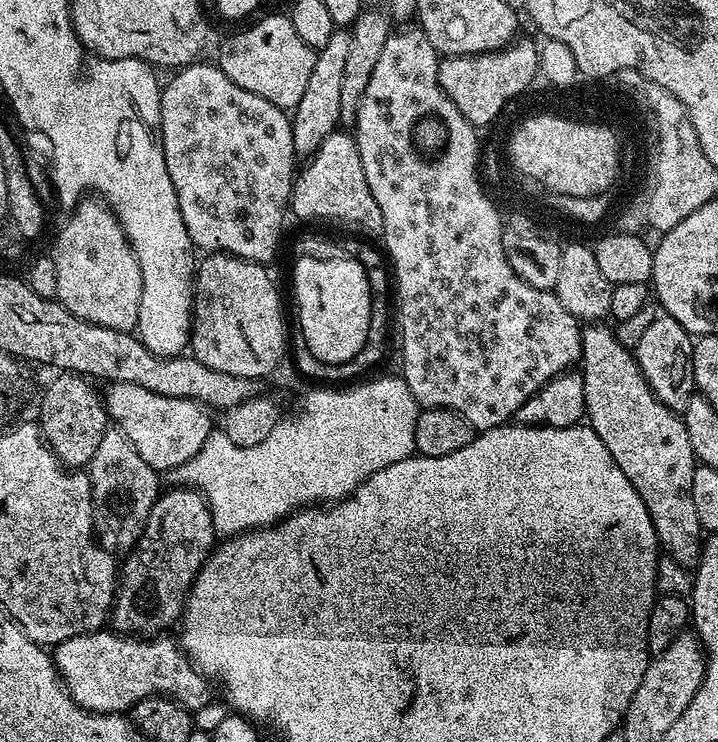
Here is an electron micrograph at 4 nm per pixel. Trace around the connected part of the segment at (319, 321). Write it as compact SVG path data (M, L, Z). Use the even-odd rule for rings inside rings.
M301 255L292 268L292 292L296 295L296 312L300 315L299 335L315 360L324 364L350 362L367 341L370 328L371 290L367 282L368 269L356 260L323 260Z

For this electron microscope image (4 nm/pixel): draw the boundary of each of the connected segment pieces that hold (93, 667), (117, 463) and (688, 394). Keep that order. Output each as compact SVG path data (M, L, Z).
M112 630L84 632L55 645L54 663L67 695L88 712L124 714L148 697L169 697L188 710L197 710L204 704L200 671L168 634L137 638Z
M110 426L102 434L102 442L98 442L98 450L94 450L94 458L86 466L86 471L92 484L92 514L99 535L101 532L110 543L117 544L123 550L131 549L140 537L162 488L156 481L157 469L142 462L130 438L126 438L120 428Z
M660 314L652 321L634 349L634 355L652 393L673 412L683 413L696 388L694 362L692 361L693 337L674 318Z

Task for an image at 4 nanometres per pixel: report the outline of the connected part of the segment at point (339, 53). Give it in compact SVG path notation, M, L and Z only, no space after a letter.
M344 30L330 34L330 42L326 42L326 46L322 46L317 51L314 71L310 73L310 82L306 82L306 91L290 116L293 148L297 157L311 157L326 137L331 132L337 131L340 121L342 69L346 66L348 51L350 51L350 38L348 32Z

